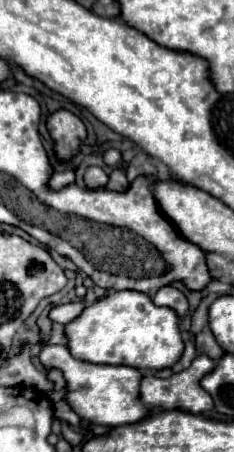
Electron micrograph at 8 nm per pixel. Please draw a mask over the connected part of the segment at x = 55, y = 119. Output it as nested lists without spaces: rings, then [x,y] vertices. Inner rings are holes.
[[[56,110],[54,114],[50,114],[46,128],[56,142],[56,154],[60,160],[68,160],[72,154],[76,154],[78,146],[86,138],[84,122],[68,110]]]

